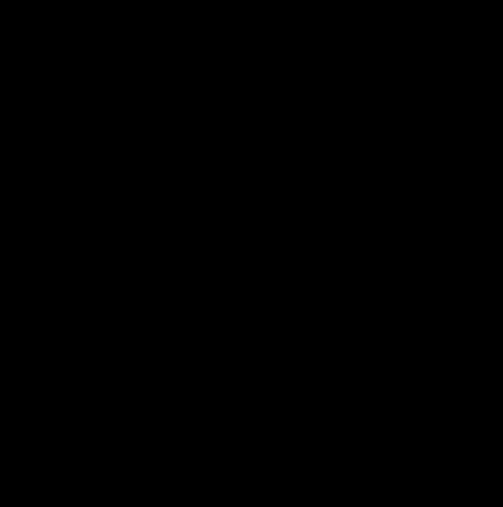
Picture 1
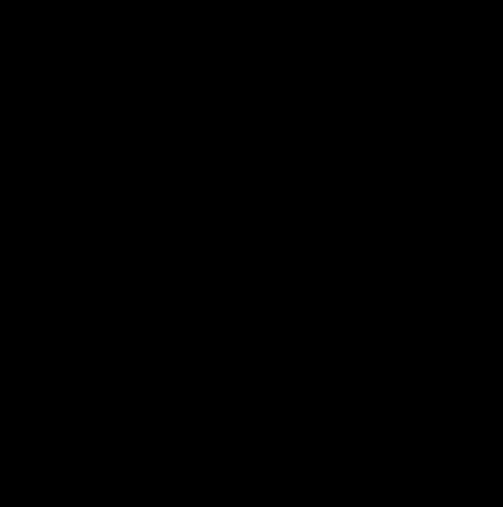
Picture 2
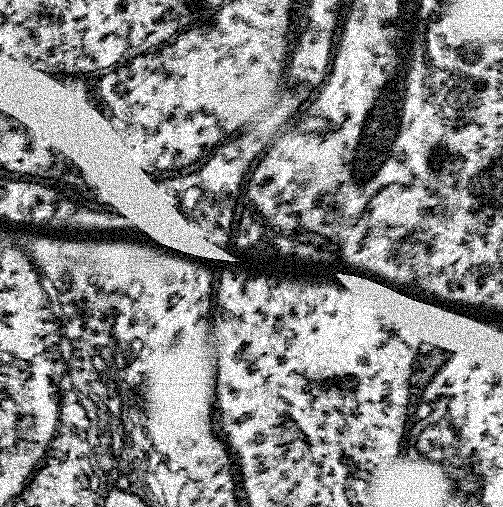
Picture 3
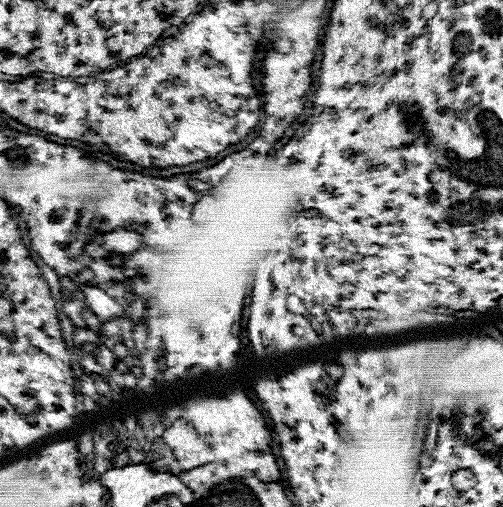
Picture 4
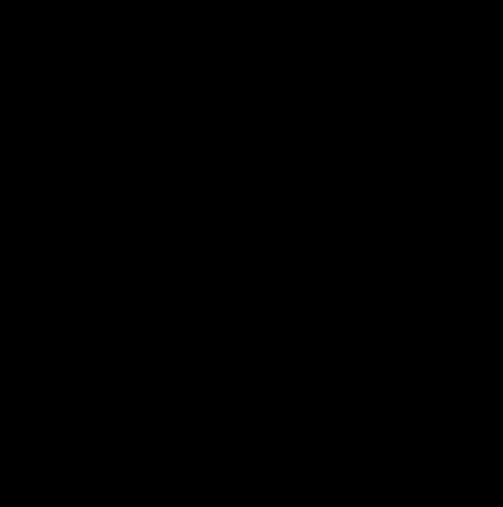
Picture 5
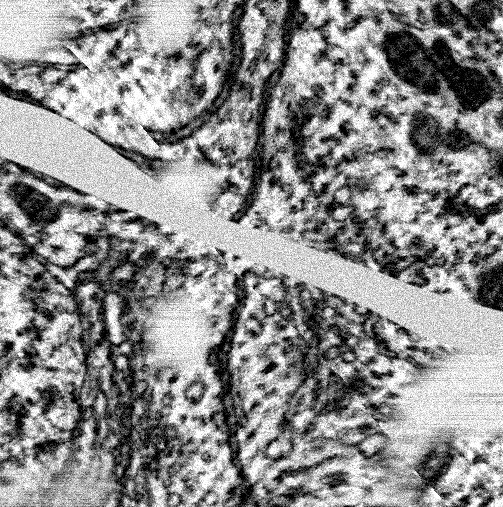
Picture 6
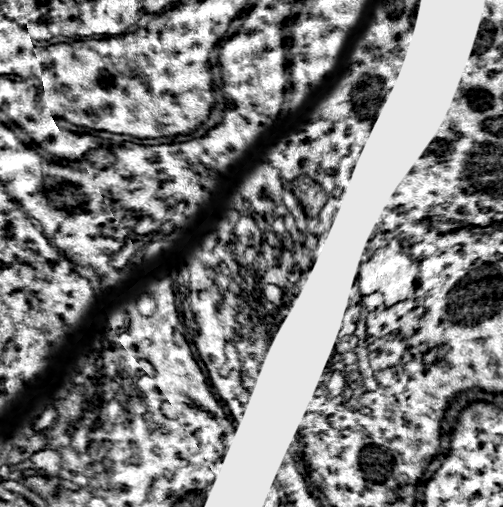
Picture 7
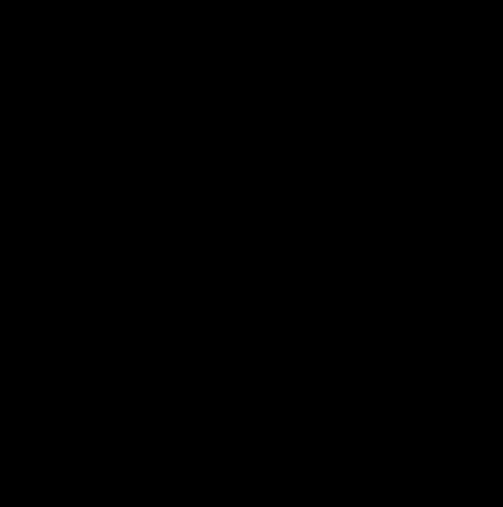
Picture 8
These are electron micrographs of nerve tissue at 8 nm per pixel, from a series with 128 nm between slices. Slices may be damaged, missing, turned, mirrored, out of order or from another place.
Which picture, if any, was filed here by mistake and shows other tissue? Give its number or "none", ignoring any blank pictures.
none

